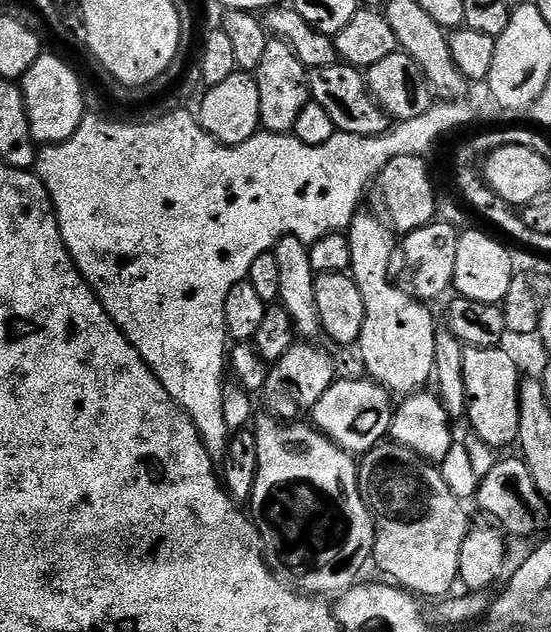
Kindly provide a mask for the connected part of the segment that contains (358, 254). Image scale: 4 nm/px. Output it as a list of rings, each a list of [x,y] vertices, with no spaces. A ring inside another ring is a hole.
[[[357,213],[346,232],[350,245],[350,274],[353,281],[362,292],[362,301],[366,305],[366,321],[362,321],[362,333],[358,344],[360,359],[364,362],[367,378],[380,384],[393,396],[407,397],[417,391],[427,388],[434,375],[434,345],[436,344],[436,329],[438,320],[432,316],[431,306],[417,299],[415,294],[403,291],[392,284],[388,274],[392,271],[392,254],[397,254],[398,243],[390,230],[389,224],[383,218],[375,219],[372,215]]]

